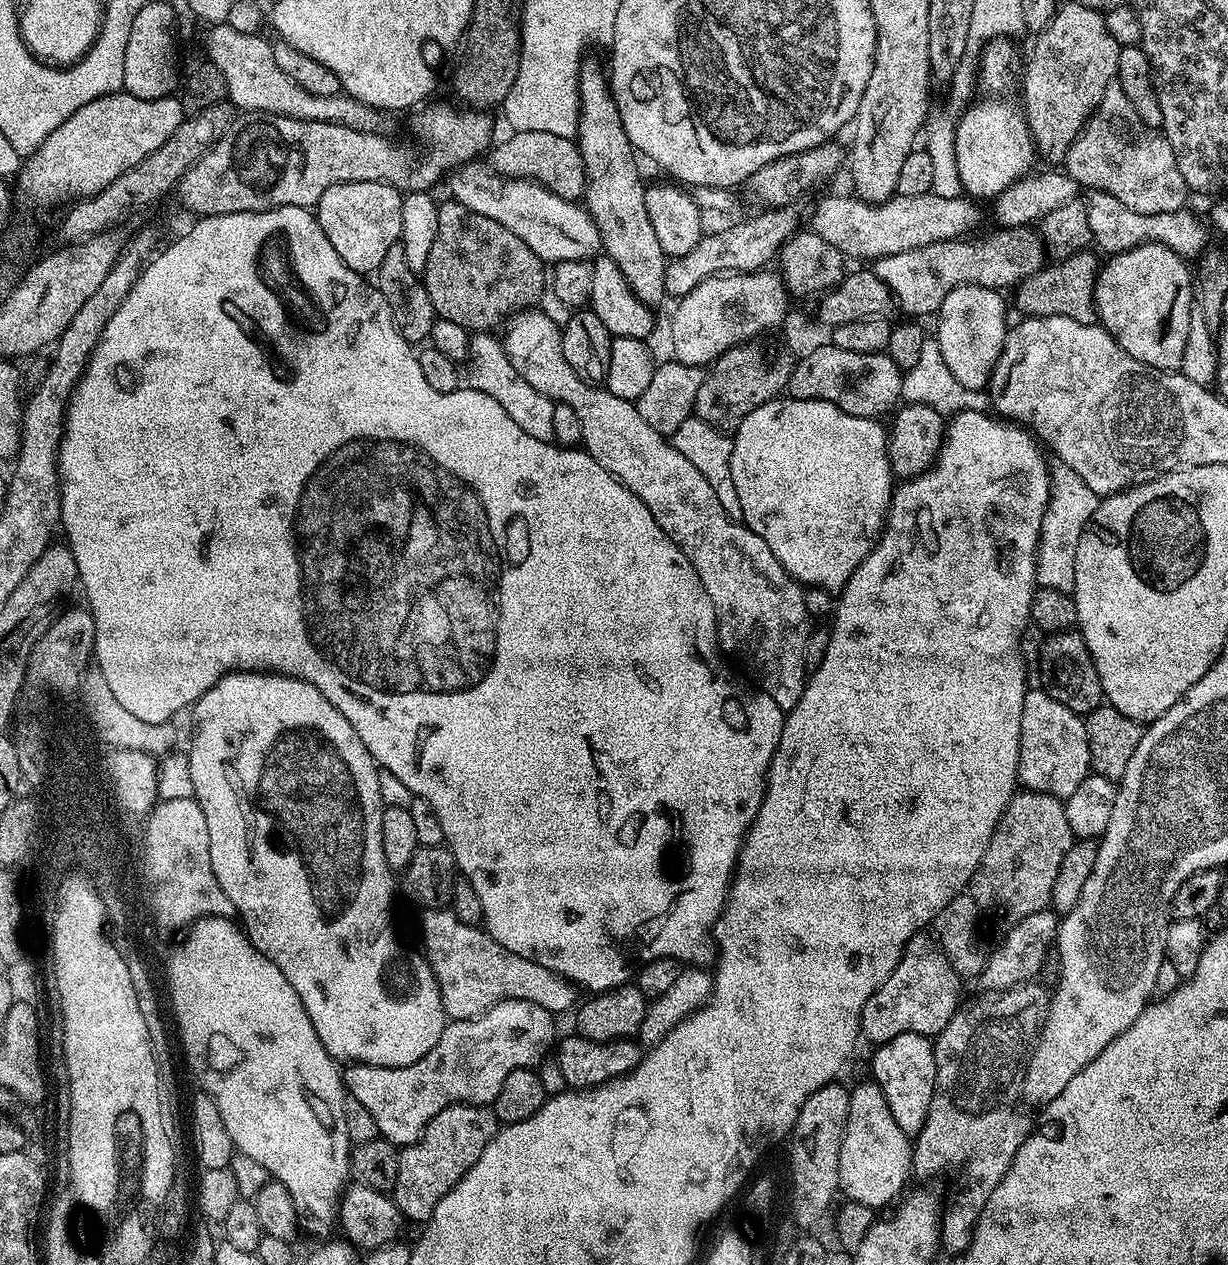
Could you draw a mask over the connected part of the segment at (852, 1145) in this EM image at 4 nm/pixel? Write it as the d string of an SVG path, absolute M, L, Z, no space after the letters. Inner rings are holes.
M855 1087L848 1088L849 1094L849 1116L852 1124L846 1122L844 1138L841 1142L841 1150L838 1154L838 1182L839 1191L849 1201L861 1203L862 1206L870 1207L873 1210L884 1208L904 1188L904 1183L912 1176L912 1145L910 1137L899 1128L898 1122L892 1124L894 1114L890 1114L890 1106L886 1106L886 1098L876 1096L876 1092L858 1092Z

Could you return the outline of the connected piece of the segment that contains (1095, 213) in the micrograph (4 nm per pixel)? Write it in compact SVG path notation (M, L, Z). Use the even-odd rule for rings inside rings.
M1093 189L1087 193L1084 200L1094 244L1098 244L1109 255L1116 255L1130 250L1145 242L1165 244L1167 247L1184 258L1197 257L1202 250L1206 234L1199 222L1186 210L1171 212L1170 214L1144 215L1125 207L1118 198L1108 192Z

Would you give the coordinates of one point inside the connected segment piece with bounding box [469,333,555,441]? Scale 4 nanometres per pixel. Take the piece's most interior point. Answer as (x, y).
(495, 376)

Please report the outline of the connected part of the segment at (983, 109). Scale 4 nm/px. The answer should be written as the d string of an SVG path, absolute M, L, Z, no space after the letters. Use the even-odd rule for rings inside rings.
M1004 100L975 104L963 113L960 125L954 128L956 172L960 175L961 186L970 195L1000 198L1012 184L1033 171L1032 163L1038 160L1038 149L1028 129L1028 120L1017 105L1015 108Z

